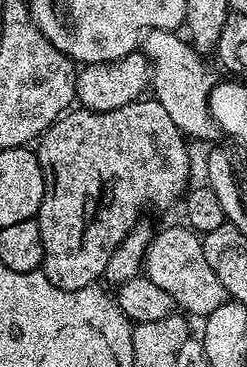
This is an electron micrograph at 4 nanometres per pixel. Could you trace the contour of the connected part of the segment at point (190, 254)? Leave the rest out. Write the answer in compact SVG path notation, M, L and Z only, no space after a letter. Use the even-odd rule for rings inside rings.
M187 225L168 226L165 230L157 229L152 235L152 243L144 257L143 273L162 292L170 292L173 303L185 315L200 314L206 316L214 312L223 302L229 301L226 288L218 281L218 276L210 269L206 260L206 252L202 252L202 238Z

